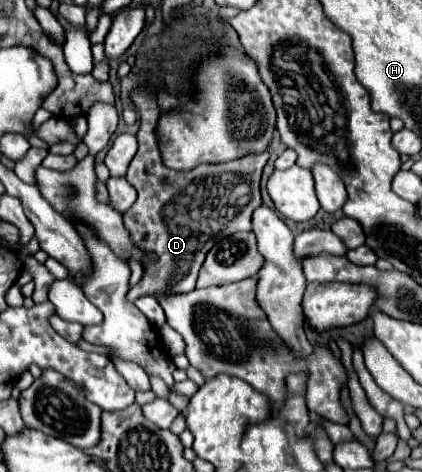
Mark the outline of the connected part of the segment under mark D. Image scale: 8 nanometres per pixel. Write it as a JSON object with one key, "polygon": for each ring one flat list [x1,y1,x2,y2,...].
{"polygon":[[146,85,134,87,130,99,140,111,140,129,136,135,138,151,128,167,126,179,138,191,138,199,124,215,124,225,132,243,144,253,154,253,158,261,144,269,142,279,130,289,128,301,136,301,142,295,158,299,162,295,188,293,196,287,198,271,212,245,228,235,252,229,252,213,262,205,260,175,270,155,264,151,230,163,198,165,194,171,168,169,162,163,154,135,160,117,154,91]]}

